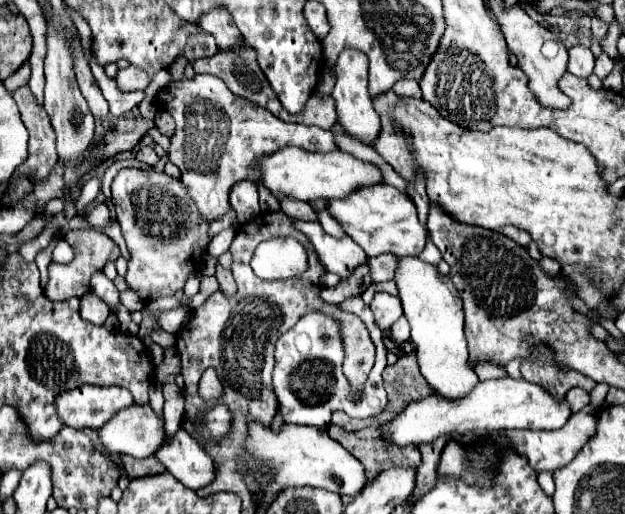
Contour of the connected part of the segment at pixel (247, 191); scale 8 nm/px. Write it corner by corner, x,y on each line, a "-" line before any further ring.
248,180
238,182
230,192
230,204
236,210
236,218
240,224
248,222
250,218
260,214
258,206
258,190
256,184
250,184

